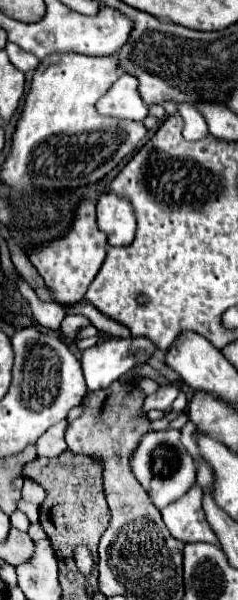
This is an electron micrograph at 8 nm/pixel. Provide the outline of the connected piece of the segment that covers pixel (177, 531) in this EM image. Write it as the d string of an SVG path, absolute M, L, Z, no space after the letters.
M191 487L189 493L167 505L161 515L171 531L171 535L183 543L211 543L217 545L217 535L209 527L203 511L203 489L201 487Z

